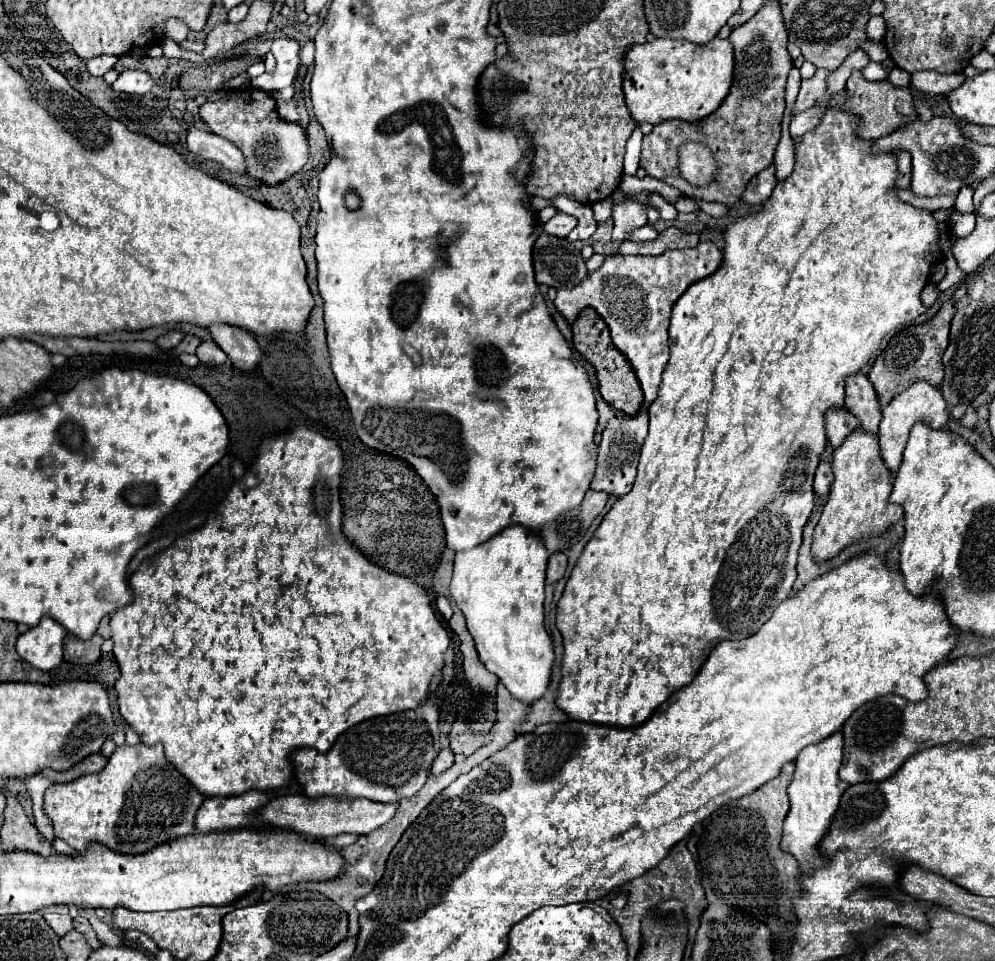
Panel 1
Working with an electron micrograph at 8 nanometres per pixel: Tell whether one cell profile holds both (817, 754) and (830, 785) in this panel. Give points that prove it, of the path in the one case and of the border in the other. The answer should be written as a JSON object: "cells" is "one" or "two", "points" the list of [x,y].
{"cells":"one","points":[[828,770]]}

